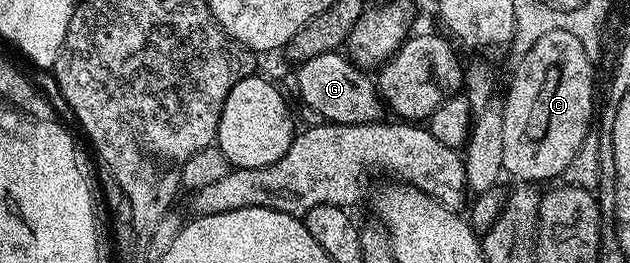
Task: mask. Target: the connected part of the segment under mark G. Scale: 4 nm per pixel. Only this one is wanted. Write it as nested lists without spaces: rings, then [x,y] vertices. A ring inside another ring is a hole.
[[[333,52],[314,56],[314,60],[308,60],[299,65],[300,70],[296,74],[296,86],[300,89],[300,98],[316,114],[321,114],[323,121],[338,126],[367,126],[370,122],[379,122],[386,113],[386,103],[380,97],[380,92],[375,81],[367,78],[365,71],[350,61],[343,53]]]

